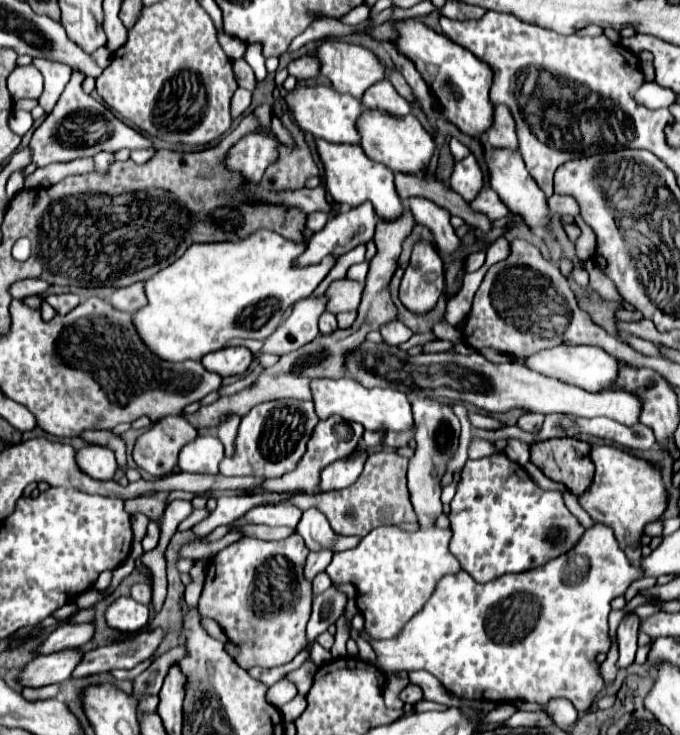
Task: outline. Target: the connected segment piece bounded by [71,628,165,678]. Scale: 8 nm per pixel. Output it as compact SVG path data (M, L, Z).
M153 628L153 630L147 630L139 636L135 636L133 640L89 650L89 652L85 652L81 662L73 670L71 678L85 678L85 676L109 672L115 668L131 670L139 662L151 658L155 654L155 650L159 648L159 644L163 642L163 638L165 638L165 630Z

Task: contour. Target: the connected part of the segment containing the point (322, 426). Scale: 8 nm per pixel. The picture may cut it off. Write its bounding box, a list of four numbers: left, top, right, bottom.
[261,414,363,494]

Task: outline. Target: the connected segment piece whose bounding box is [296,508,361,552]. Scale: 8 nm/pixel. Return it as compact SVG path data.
M315 508L303 512L303 518L299 521L296 532L303 538L305 546L311 552L319 552L319 550L341 552L355 548L361 540L359 536L337 536L331 530L327 518L323 518L323 514Z

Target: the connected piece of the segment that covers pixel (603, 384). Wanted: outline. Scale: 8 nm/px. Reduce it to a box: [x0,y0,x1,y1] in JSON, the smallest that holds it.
[525,346,621,392]

